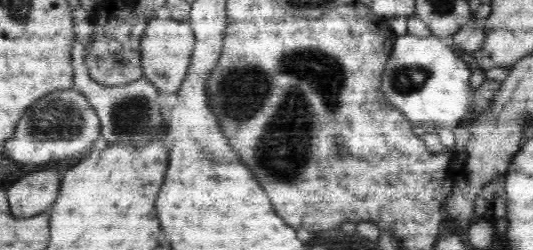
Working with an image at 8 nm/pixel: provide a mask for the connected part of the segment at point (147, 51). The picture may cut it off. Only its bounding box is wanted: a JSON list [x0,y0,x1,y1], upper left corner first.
[140,16,195,94]

